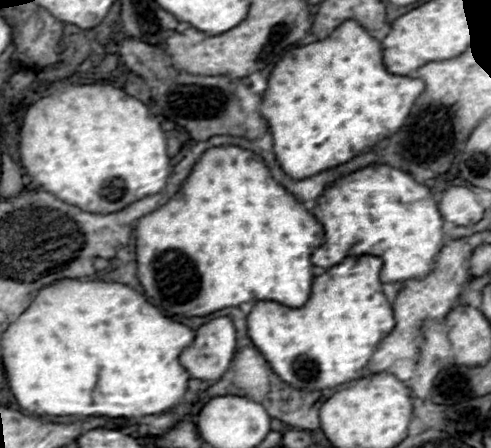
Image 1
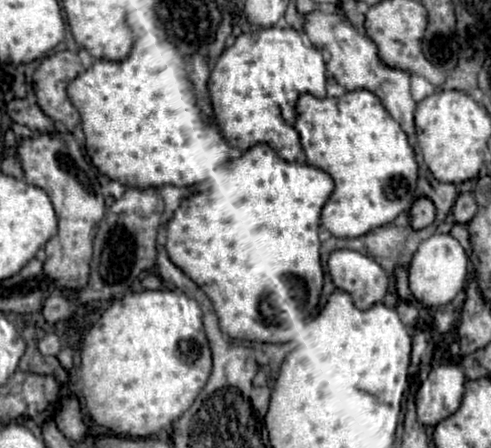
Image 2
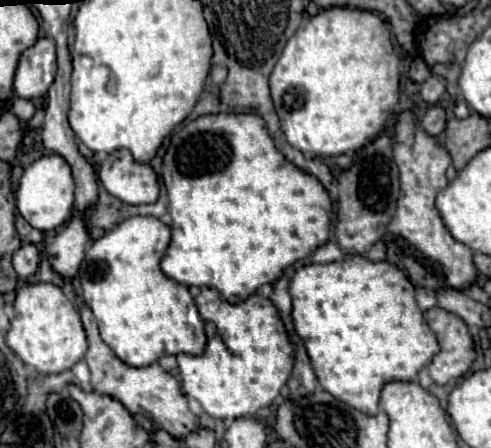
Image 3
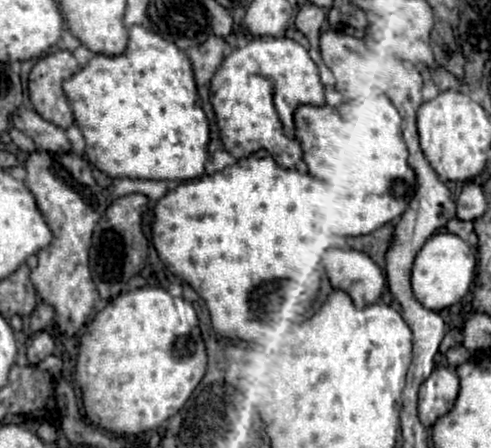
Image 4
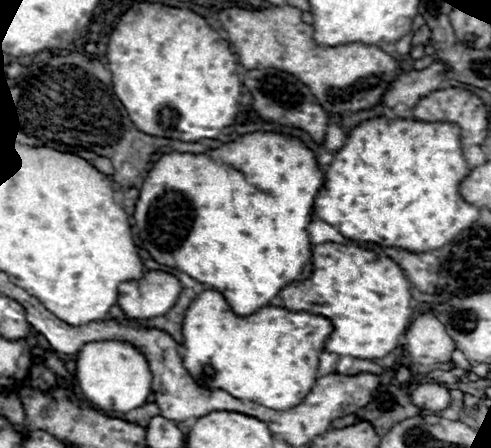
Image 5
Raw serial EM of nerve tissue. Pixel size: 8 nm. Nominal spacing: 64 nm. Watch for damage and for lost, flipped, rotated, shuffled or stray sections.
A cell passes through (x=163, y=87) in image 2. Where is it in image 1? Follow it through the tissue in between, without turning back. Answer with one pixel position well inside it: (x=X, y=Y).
(x=326, y=101)

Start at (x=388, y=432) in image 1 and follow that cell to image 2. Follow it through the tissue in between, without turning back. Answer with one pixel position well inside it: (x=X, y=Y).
(x=452, y=130)

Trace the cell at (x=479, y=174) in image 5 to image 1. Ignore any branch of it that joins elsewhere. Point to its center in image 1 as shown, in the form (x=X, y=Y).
(x=439, y=29)

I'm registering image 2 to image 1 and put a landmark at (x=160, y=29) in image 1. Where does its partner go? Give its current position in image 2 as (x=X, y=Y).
(x=41, y=275)

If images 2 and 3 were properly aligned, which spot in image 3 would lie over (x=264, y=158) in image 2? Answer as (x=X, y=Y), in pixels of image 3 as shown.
(x=230, y=288)

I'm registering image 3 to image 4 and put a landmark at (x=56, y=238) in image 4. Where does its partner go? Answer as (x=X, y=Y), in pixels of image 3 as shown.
(x=431, y=196)

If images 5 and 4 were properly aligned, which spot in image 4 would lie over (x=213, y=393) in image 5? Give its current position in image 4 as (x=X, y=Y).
(x=414, y=175)

